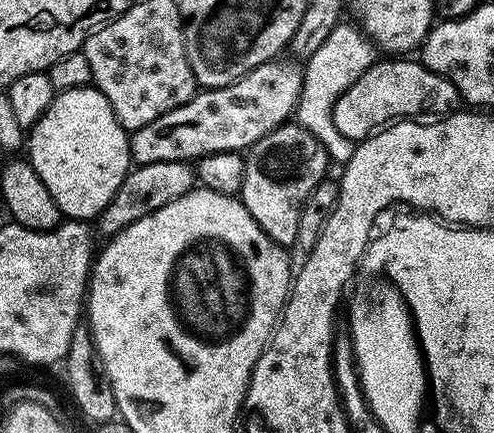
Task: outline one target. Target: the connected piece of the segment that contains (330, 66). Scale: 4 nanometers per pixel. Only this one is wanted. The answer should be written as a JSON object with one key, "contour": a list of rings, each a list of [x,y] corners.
{"contour":[[[340,21],[329,37],[318,46],[317,51],[305,60],[303,67],[303,88],[299,98],[298,110],[302,111],[323,111],[329,113],[335,107],[335,102],[377,61],[377,47],[375,43],[358,26],[347,21]]]}

